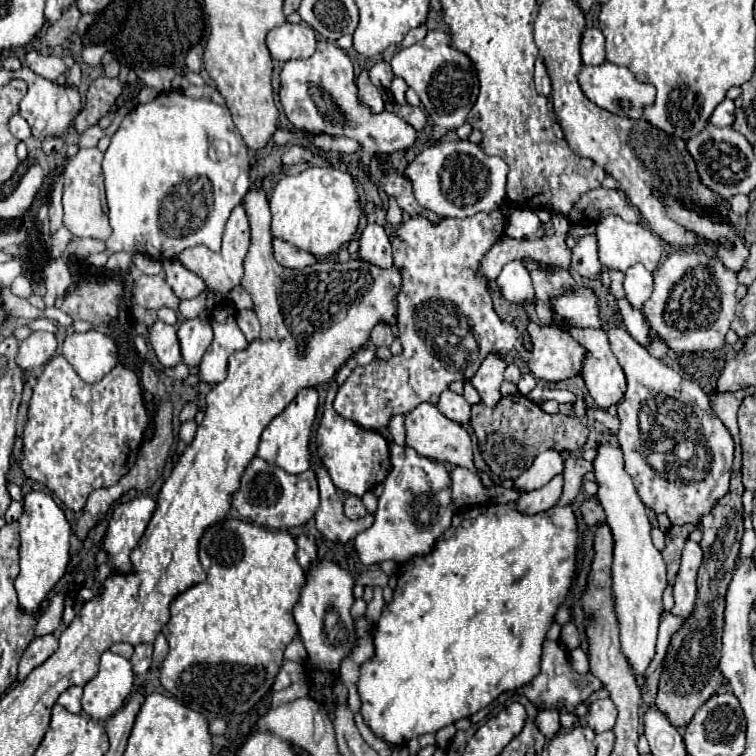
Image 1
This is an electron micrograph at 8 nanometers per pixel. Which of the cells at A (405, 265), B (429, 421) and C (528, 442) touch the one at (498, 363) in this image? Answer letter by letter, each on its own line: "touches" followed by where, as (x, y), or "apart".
A: touches (484, 359)
B: apart
C: touches (489, 405)

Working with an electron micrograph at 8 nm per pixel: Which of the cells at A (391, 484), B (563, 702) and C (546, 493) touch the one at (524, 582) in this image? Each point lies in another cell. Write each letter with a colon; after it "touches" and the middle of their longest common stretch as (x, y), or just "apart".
A: touches (436, 542)
B: touches (539, 667)
C: touches (534, 513)

